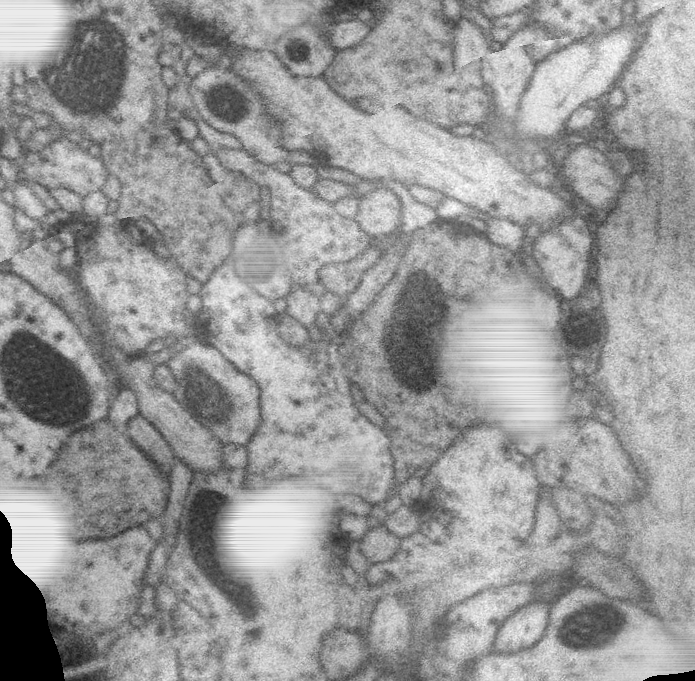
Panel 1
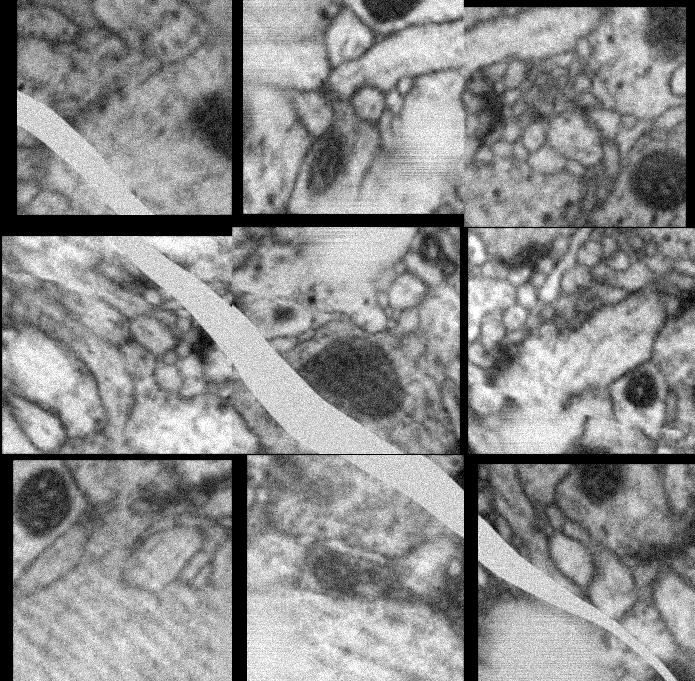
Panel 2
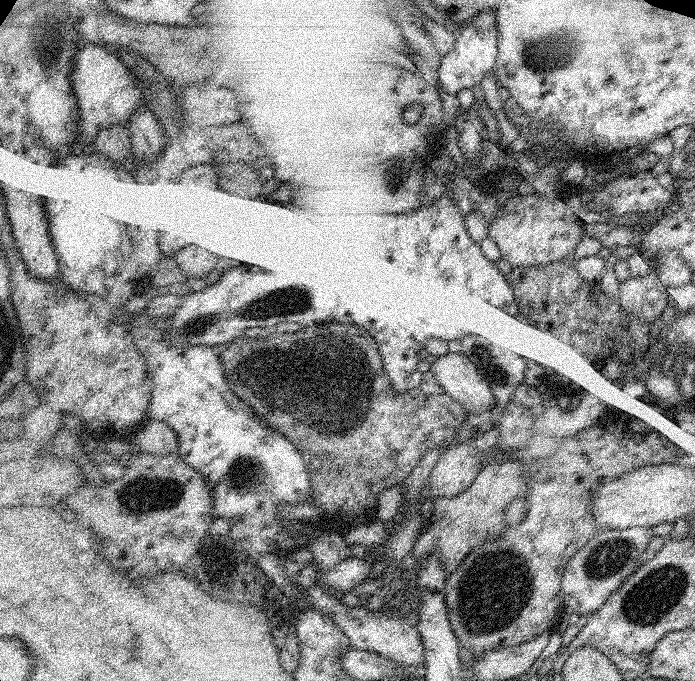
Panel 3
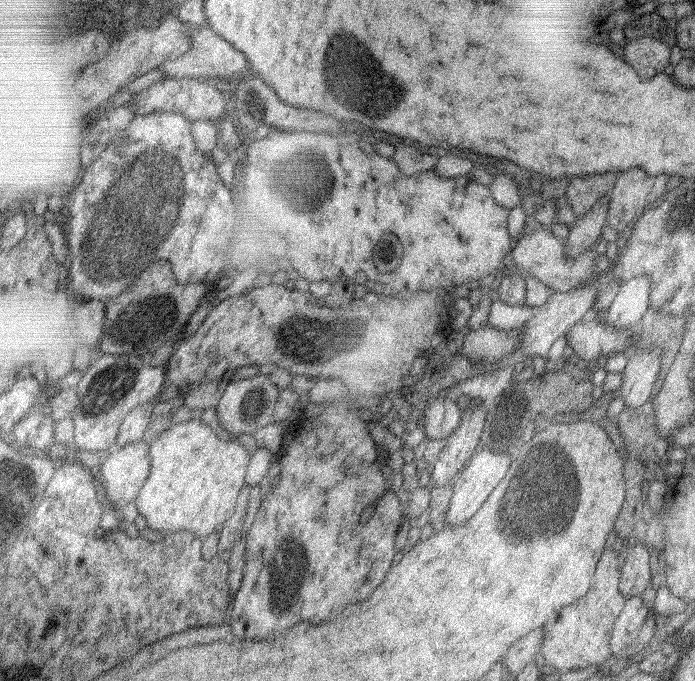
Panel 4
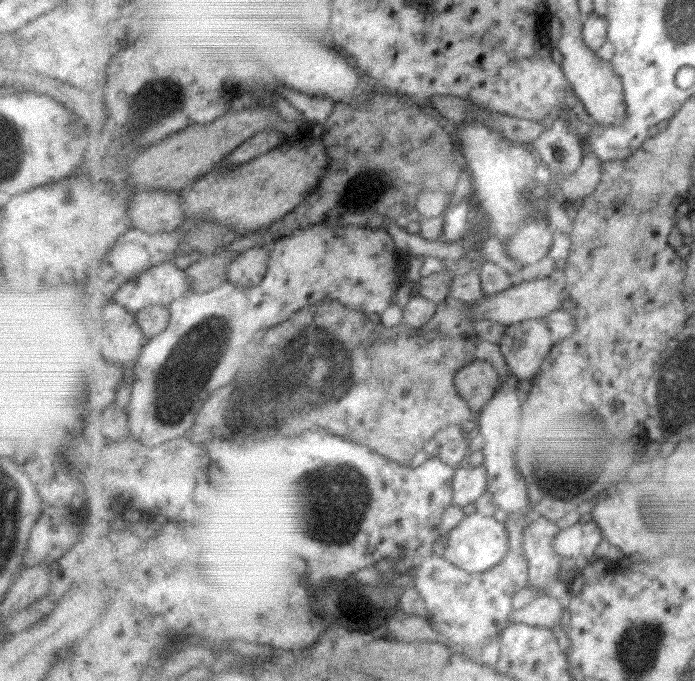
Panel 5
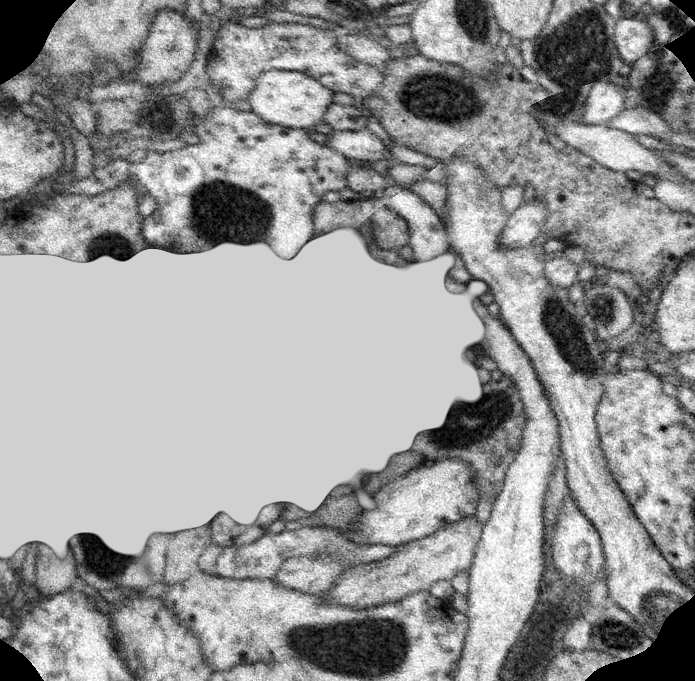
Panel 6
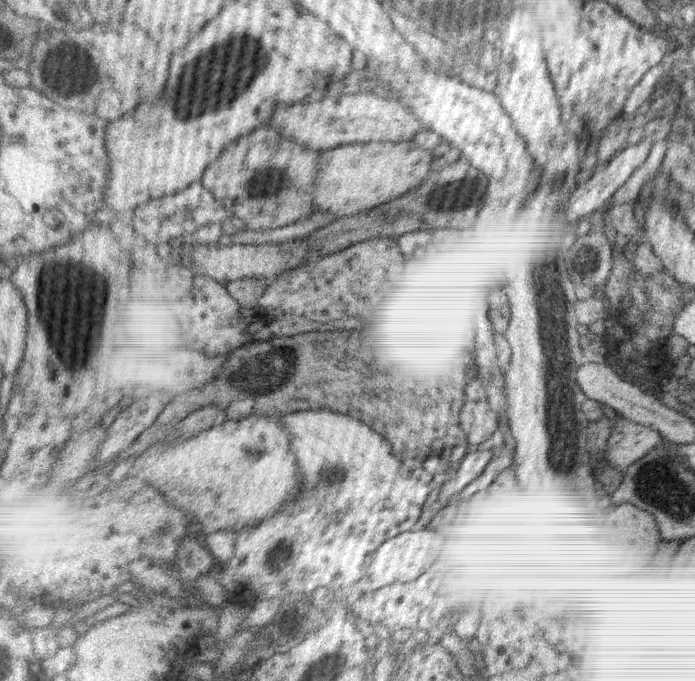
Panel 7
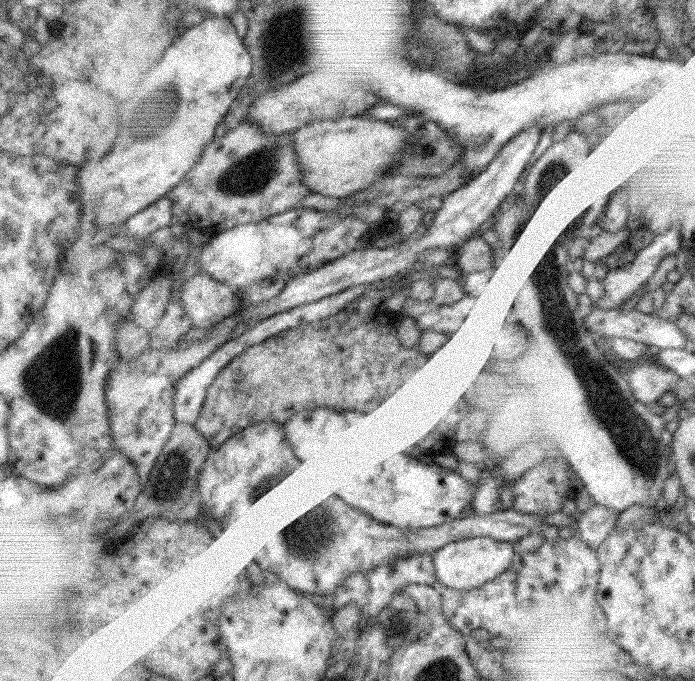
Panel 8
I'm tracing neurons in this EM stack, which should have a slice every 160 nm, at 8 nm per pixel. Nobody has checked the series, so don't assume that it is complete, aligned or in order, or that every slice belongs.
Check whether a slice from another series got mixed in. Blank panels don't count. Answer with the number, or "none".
4

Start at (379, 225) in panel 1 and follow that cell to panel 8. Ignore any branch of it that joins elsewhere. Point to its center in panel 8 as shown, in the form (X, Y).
(487, 393)

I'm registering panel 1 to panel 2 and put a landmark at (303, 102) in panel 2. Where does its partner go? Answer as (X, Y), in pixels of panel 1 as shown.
(186, 453)

